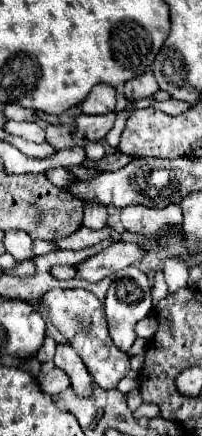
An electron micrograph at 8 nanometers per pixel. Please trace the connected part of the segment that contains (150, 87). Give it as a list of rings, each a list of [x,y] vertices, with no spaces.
[[[147,70],[143,76],[135,78],[135,80],[129,80],[125,86],[123,86],[123,94],[127,100],[135,102],[139,98],[149,98],[153,96],[155,92],[159,90],[157,82],[155,82],[155,76],[151,70]]]

